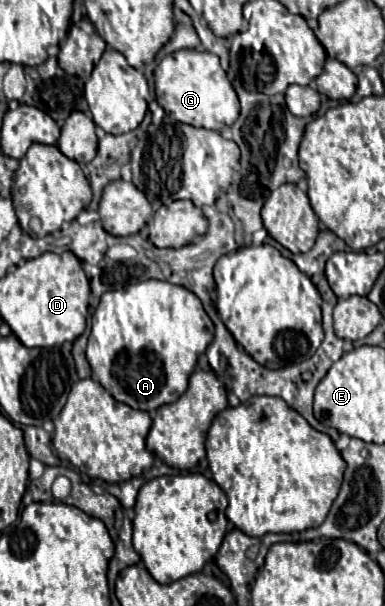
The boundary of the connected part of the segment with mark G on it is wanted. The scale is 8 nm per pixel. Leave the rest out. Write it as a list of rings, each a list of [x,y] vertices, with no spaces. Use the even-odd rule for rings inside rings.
[[[180,49],[176,53],[166,55],[156,71],[154,71],[154,87],[156,99],[170,117],[180,123],[188,123],[192,127],[204,127],[212,131],[220,131],[222,127],[230,127],[240,113],[240,103],[234,87],[230,85],[226,71],[220,67],[216,55],[208,51]]]

